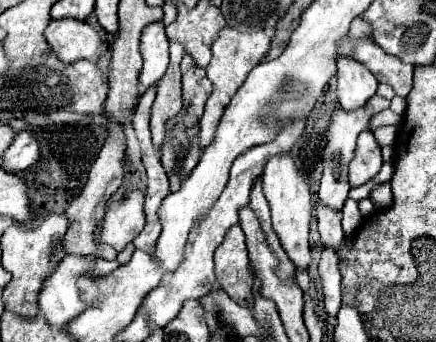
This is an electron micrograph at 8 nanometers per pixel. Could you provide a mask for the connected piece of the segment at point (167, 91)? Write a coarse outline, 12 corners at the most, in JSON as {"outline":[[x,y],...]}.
{"outline":[[170,41],[170,65],[156,85],[152,143],[162,145],[164,123],[182,109],[180,61],[186,49]]}

